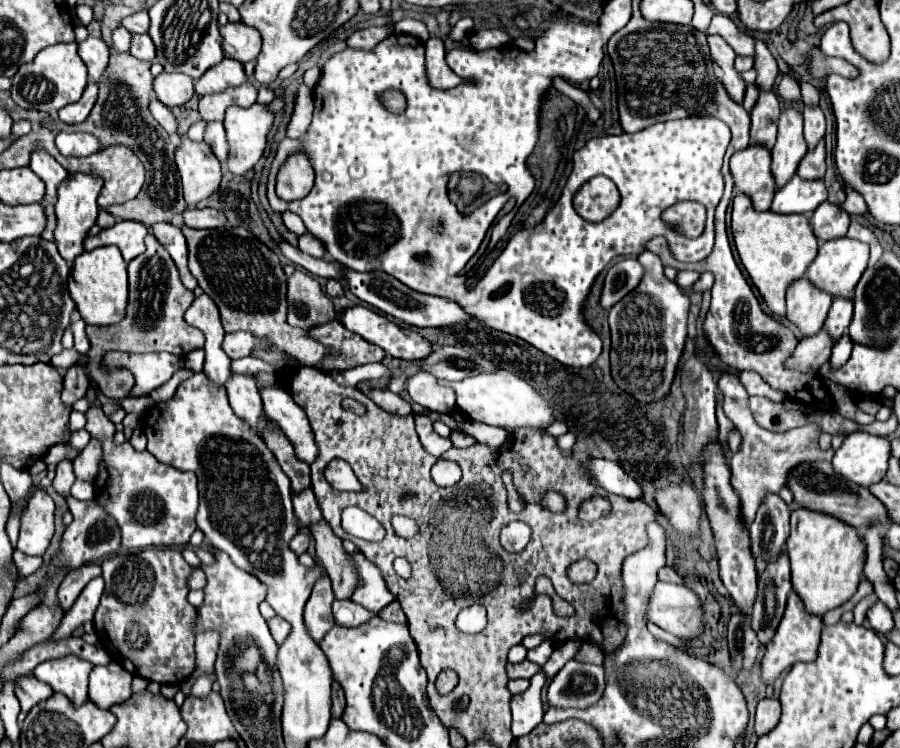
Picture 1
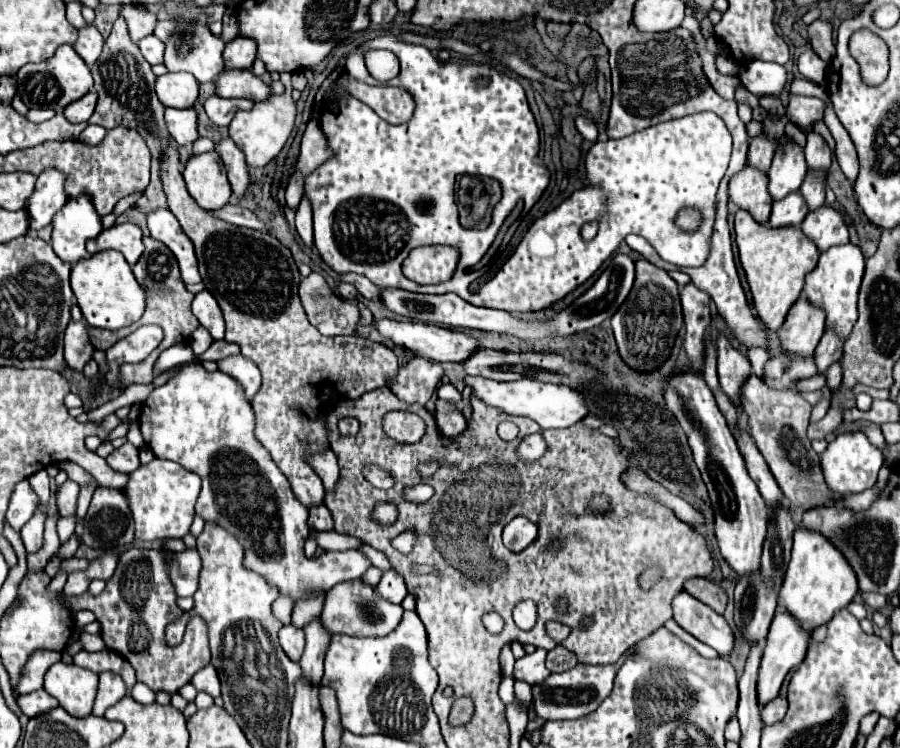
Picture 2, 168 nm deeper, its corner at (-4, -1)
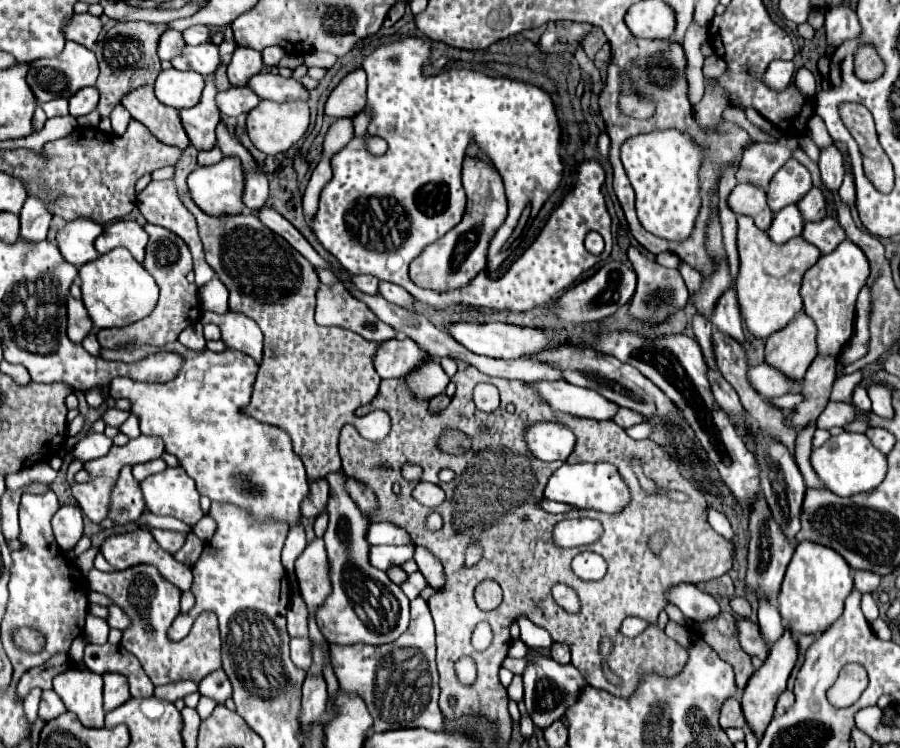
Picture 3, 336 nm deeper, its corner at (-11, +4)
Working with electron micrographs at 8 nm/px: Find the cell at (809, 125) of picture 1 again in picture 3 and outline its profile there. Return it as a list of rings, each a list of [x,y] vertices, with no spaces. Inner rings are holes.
[[[835,145],[821,149],[819,157],[819,169],[821,169],[821,179],[829,189],[839,189],[843,181],[843,161],[841,153],[837,151]]]

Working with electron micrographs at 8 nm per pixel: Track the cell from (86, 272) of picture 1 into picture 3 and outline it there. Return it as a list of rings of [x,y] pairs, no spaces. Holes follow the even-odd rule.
[[[115,247],[105,255],[99,255],[95,261],[79,267],[83,305],[89,311],[89,317],[95,327],[127,327],[143,317],[147,317],[159,297],[159,287],[147,269],[137,263],[125,247]]]

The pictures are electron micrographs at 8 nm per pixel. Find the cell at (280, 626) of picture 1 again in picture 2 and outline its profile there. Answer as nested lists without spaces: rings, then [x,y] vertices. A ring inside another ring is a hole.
[[[288,624],[288,626],[282,626],[282,630],[278,634],[280,634],[280,644],[282,644],[286,656],[292,662],[300,662],[302,652],[304,652],[304,632],[300,628]]]

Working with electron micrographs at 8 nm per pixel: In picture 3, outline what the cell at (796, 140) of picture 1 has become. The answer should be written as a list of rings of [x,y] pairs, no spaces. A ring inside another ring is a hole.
[[[787,161],[767,187],[767,203],[773,213],[797,203],[811,189],[811,173],[799,161]]]

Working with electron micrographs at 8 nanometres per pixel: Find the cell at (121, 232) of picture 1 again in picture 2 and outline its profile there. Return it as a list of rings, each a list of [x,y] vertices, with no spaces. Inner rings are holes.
[[[116,224],[108,230],[102,230],[94,240],[90,240],[86,244],[86,250],[90,254],[102,252],[102,250],[118,250],[124,254],[126,262],[130,266],[134,266],[134,262],[140,258],[140,254],[144,252],[144,244],[142,244],[142,230],[136,224]]]

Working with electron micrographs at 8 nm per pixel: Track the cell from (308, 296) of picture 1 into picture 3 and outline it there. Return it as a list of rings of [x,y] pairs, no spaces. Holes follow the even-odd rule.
[[[341,281],[333,285],[319,285],[315,321],[325,327],[343,327],[369,341],[389,341],[397,333],[383,323],[361,299],[353,297]]]

